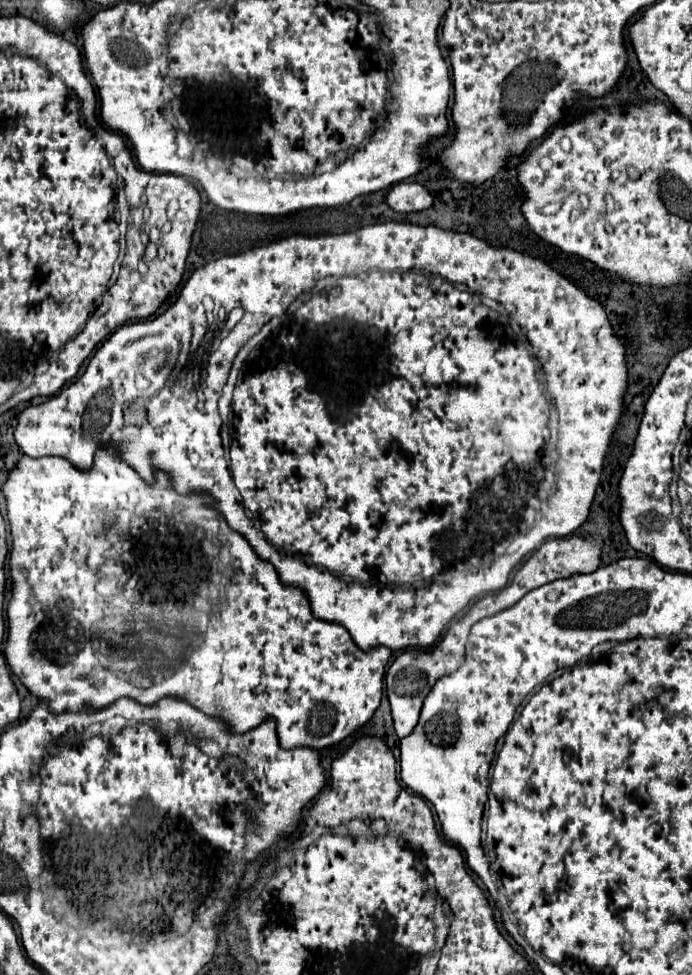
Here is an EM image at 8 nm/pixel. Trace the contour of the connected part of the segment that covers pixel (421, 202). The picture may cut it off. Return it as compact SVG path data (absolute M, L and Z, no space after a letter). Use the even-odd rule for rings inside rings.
M399 182L393 188L389 188L385 202L395 212L405 214L405 212L427 210L433 204L433 198L427 192L427 188L423 188L417 182Z

